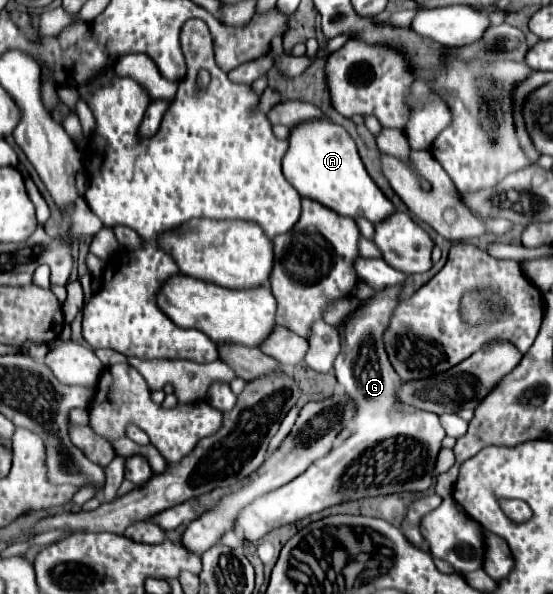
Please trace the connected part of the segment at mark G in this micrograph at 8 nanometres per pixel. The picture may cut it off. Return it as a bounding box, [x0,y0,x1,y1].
[237,286,445,540]

